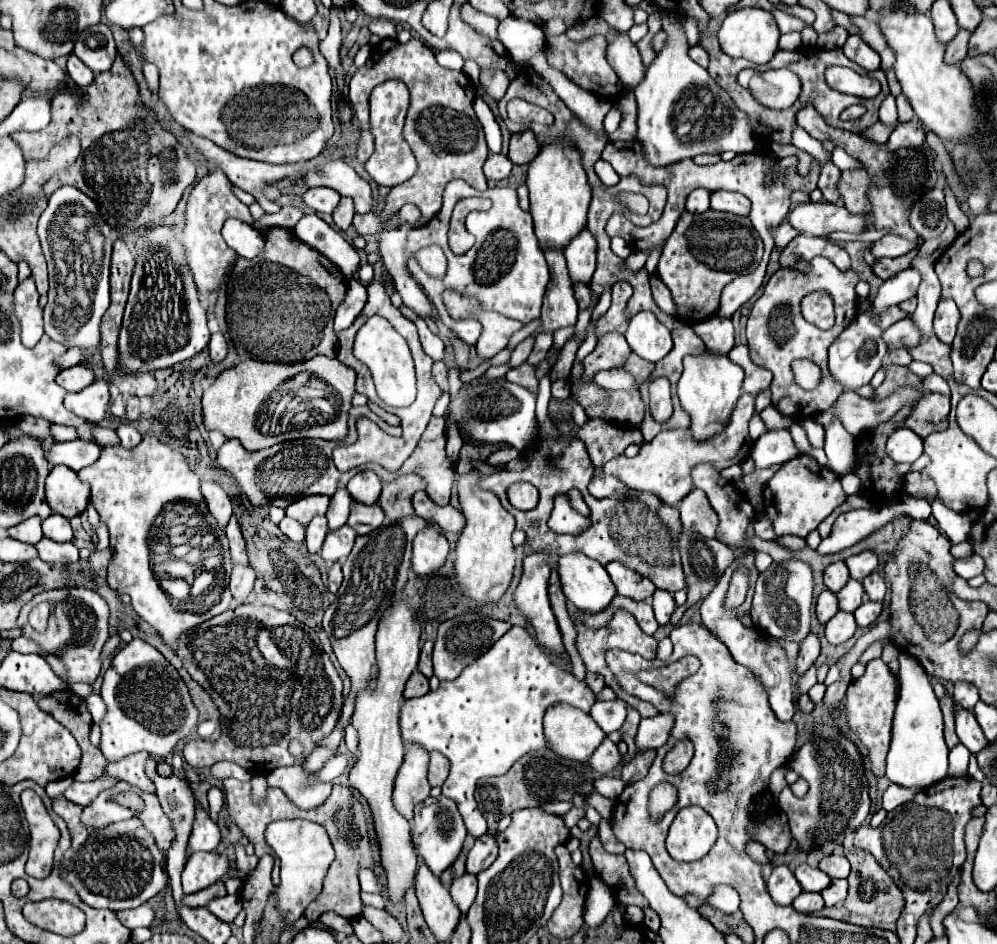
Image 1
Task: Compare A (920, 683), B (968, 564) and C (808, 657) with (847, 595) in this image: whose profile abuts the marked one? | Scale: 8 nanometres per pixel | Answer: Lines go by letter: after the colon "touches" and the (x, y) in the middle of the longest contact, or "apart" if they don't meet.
A: apart
B: apart
C: apart

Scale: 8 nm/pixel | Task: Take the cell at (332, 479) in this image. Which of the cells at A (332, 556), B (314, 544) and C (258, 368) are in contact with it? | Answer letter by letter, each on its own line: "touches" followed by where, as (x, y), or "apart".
A: touches (338, 528)
B: touches (327, 522)
C: touches (278, 442)

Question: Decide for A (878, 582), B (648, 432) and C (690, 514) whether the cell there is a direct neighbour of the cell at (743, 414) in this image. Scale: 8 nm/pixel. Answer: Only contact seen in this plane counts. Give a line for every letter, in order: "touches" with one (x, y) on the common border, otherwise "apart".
A: apart
B: touches (654, 437)
C: touches (683, 498)

